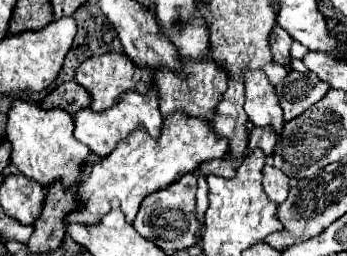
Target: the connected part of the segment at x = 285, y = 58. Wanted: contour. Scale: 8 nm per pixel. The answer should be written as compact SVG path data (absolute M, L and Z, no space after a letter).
M274 27L274 35L272 35L272 51L274 51L274 61L280 63L282 67L290 65L290 47L292 47L292 37L280 27Z

